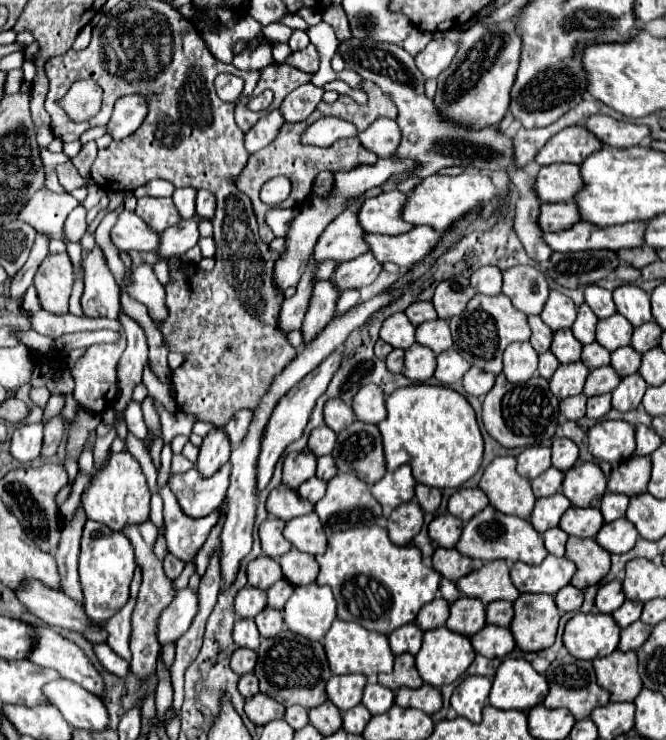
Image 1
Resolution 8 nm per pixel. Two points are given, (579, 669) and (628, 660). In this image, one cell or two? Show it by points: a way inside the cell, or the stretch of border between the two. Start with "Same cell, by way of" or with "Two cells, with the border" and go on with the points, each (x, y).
Two cells, with the border (592, 661), (597, 682), (599, 683), (599, 686), (601, 686), (601, 688), (605, 688), (605, 690), (608, 690), (610, 692), (610, 701)

